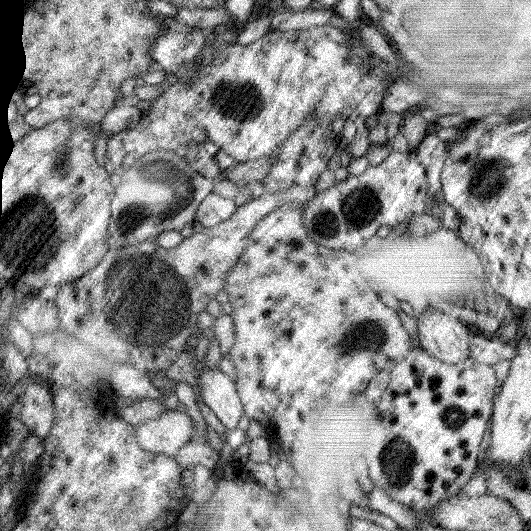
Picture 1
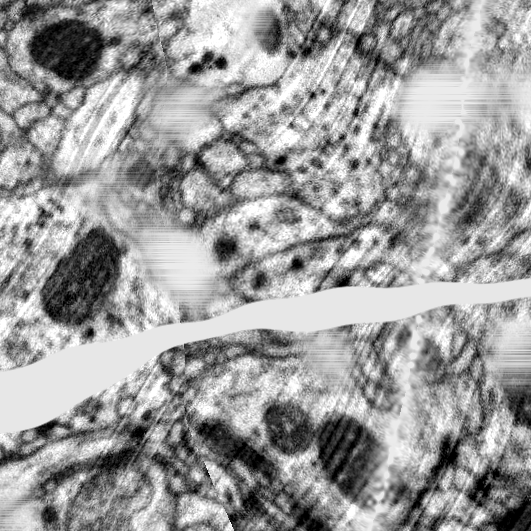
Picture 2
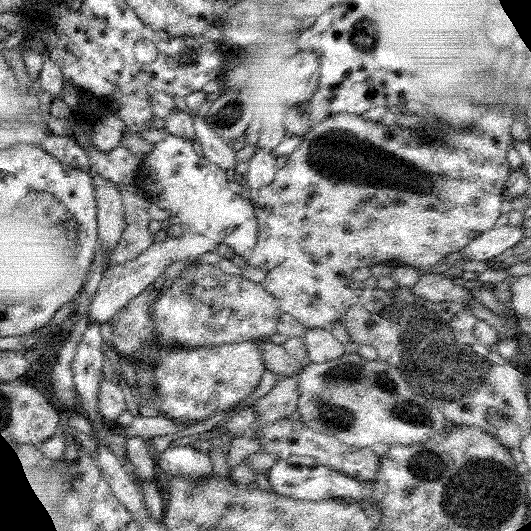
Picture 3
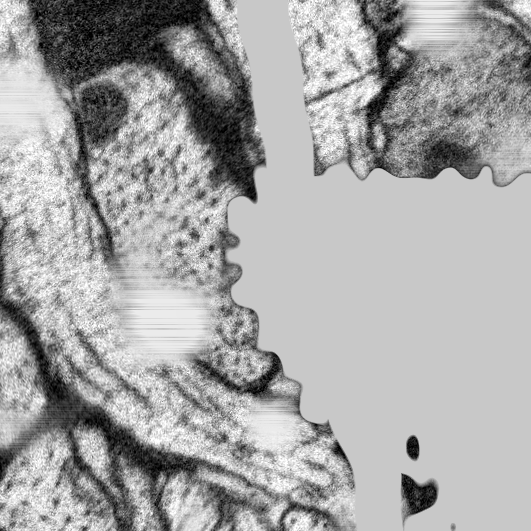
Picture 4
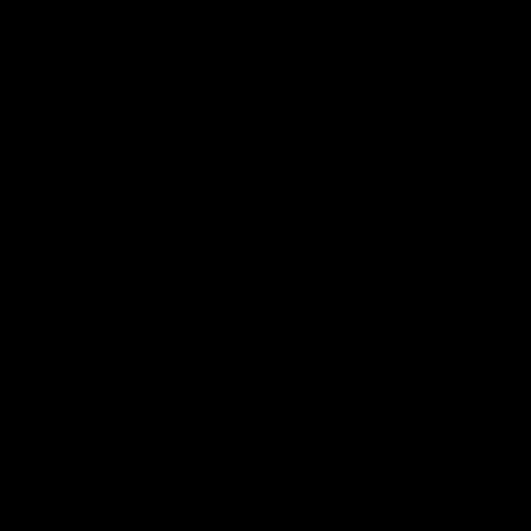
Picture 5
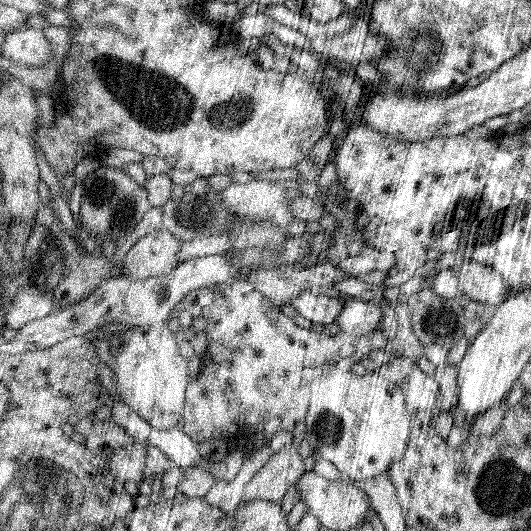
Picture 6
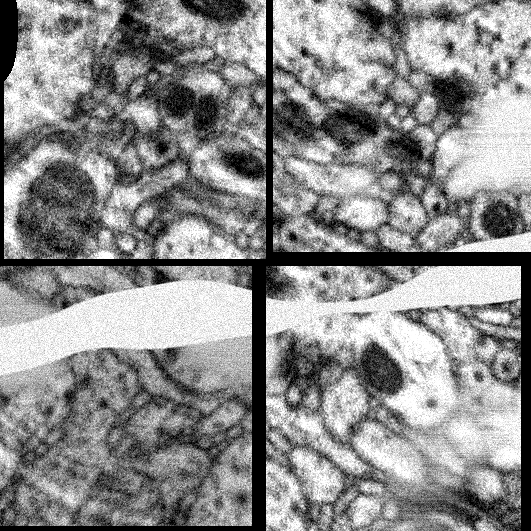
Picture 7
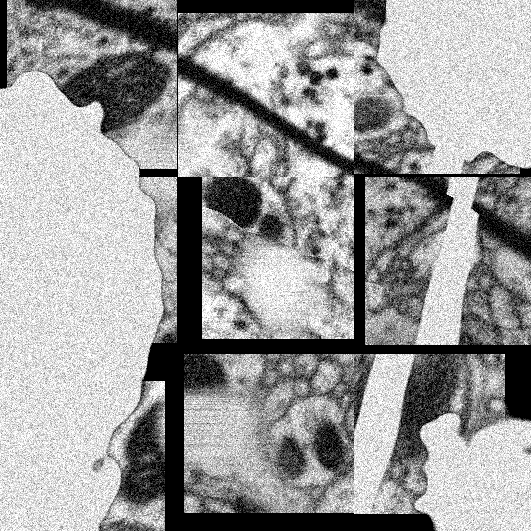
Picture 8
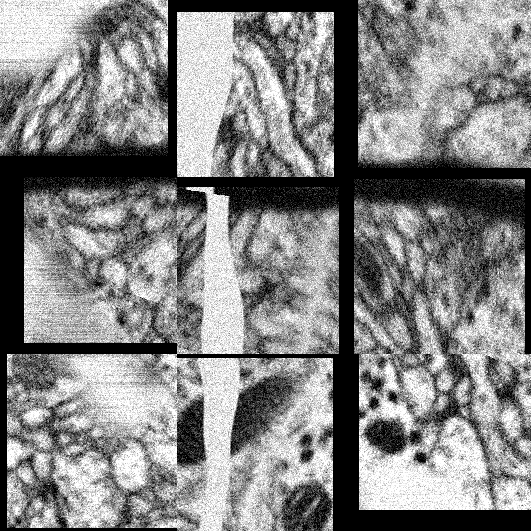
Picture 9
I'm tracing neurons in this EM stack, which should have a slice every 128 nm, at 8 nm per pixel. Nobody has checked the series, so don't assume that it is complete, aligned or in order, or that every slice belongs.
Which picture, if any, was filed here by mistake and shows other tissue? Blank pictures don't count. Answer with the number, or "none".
4

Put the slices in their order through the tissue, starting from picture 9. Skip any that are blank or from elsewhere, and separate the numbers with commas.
9, 3, 1, 8, 2, 6, 7

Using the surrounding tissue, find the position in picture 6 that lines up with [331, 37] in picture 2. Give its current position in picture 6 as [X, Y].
[265, 466]

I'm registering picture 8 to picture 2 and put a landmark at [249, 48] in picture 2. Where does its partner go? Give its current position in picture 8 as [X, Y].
[339, 130]

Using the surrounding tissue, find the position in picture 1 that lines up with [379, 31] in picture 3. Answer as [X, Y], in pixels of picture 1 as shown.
[441, 433]

